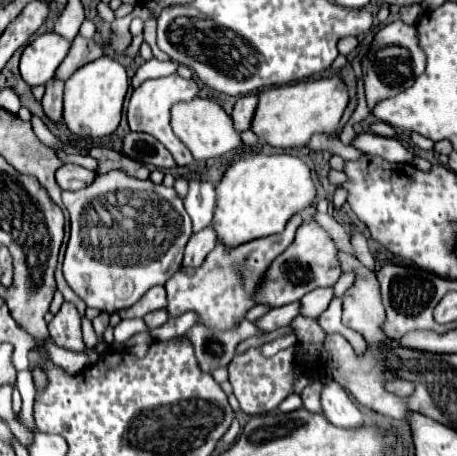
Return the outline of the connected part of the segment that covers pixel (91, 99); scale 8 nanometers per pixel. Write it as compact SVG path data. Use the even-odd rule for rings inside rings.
M102 56L94 62L88 62L86 66L78 68L68 80L64 88L64 122L66 126L84 138L102 138L112 134L122 116L122 102L128 92L128 74L126 68L110 58Z

